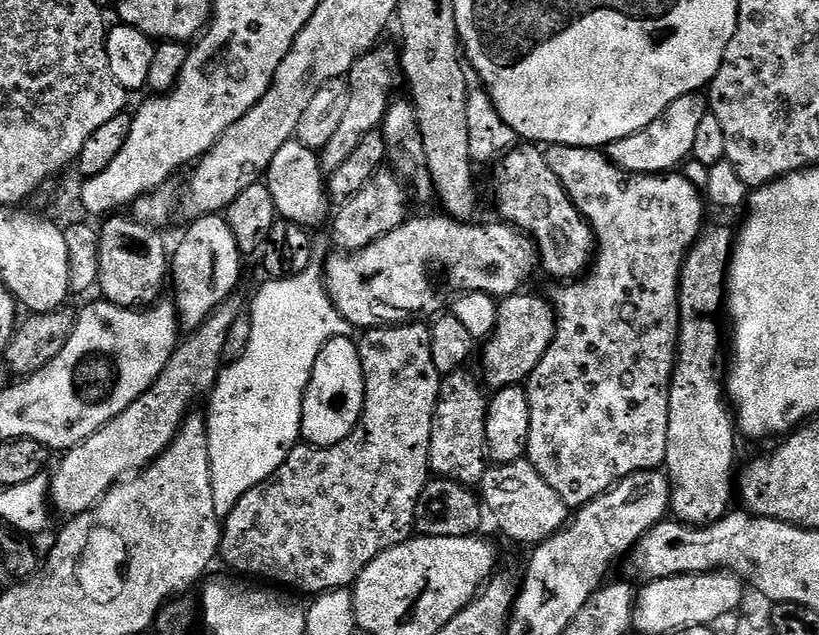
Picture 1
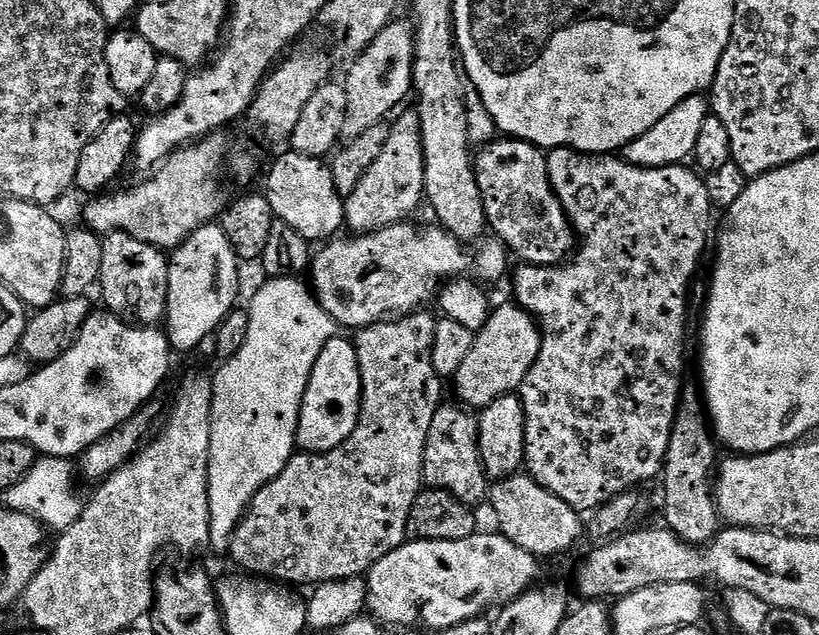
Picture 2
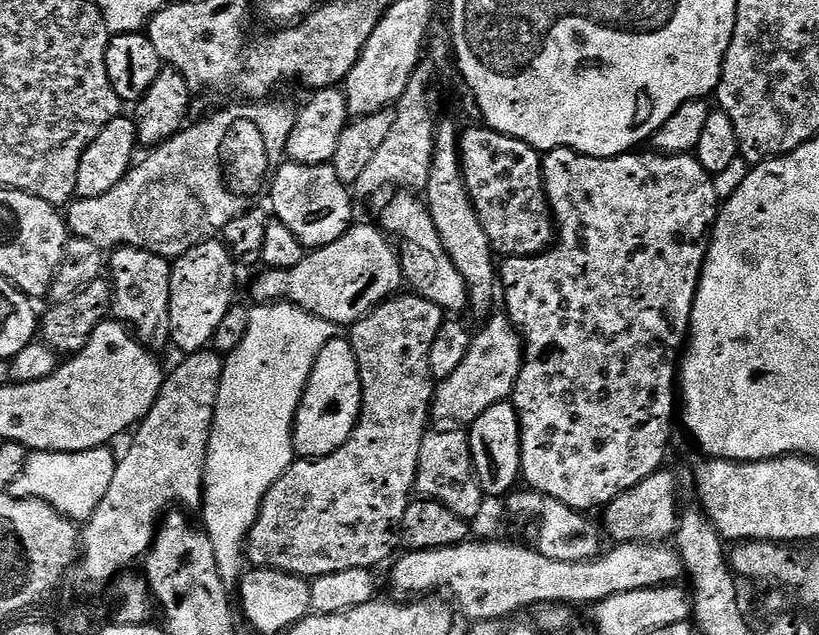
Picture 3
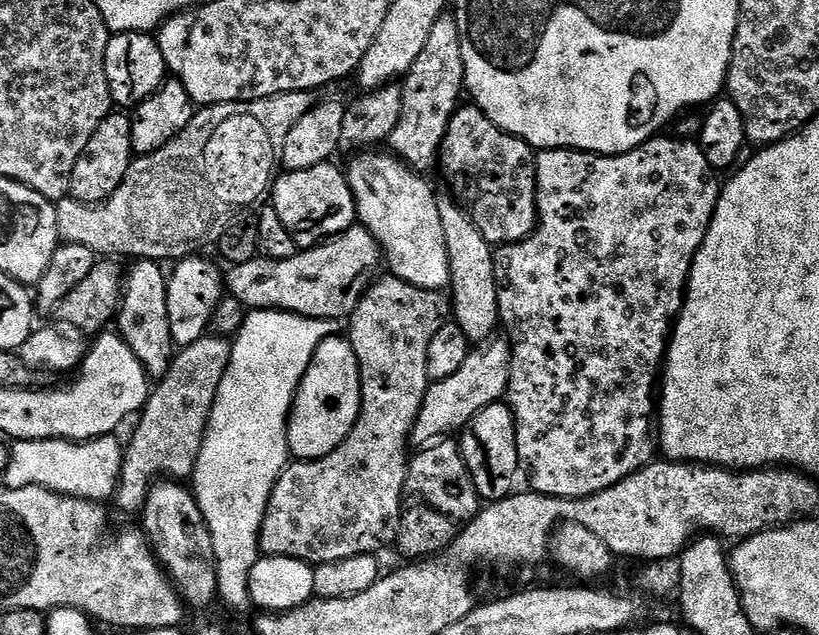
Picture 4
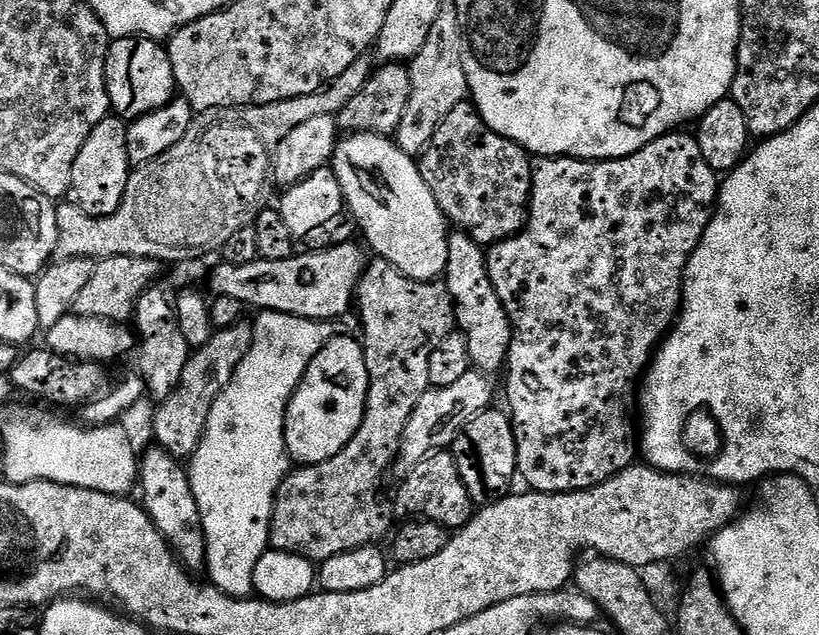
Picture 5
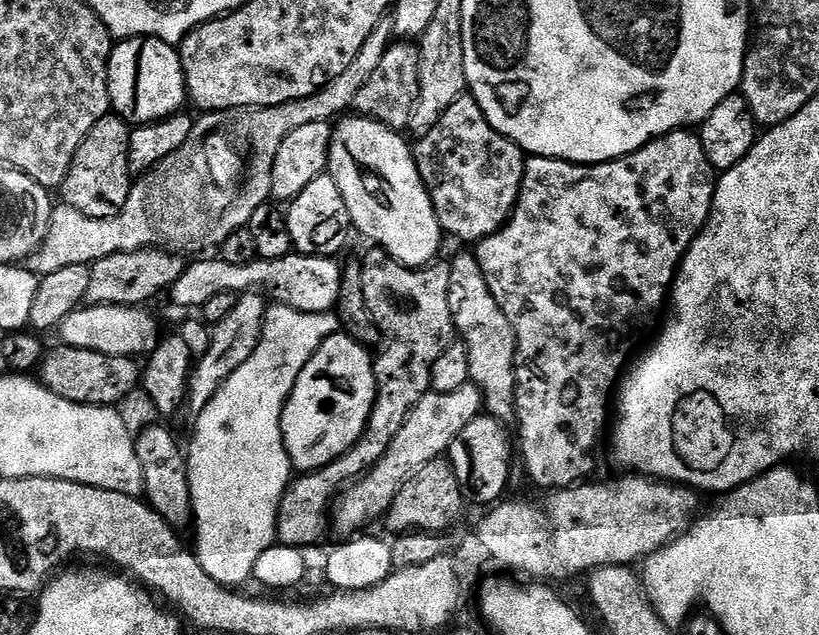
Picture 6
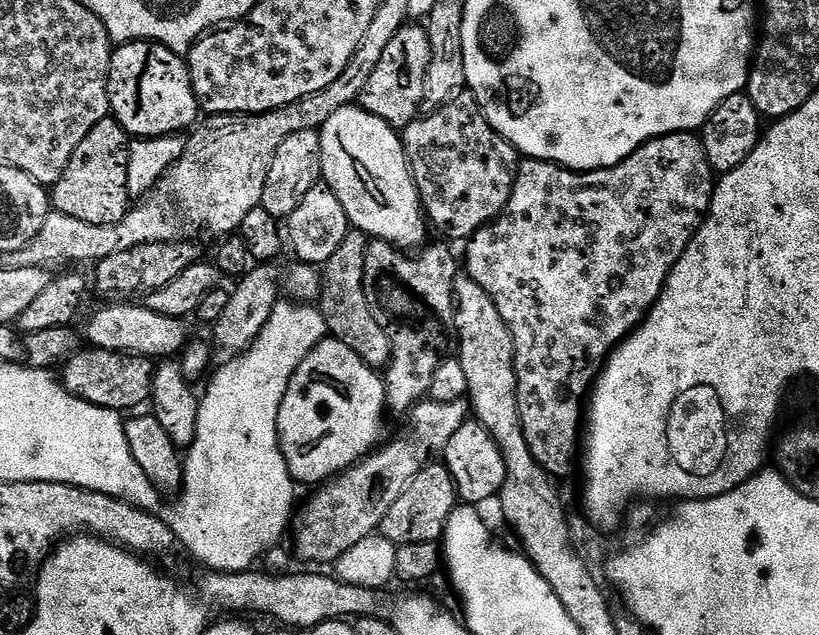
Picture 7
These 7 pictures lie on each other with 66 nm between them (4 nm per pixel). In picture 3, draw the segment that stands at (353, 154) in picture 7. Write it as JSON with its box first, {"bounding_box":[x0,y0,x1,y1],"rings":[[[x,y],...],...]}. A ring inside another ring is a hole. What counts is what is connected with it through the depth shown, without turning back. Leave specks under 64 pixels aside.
{"bounding_box":[380,192,469,314],"rings":[[[402,192],[397,200],[392,201],[384,212],[384,218],[380,221],[381,227],[391,235],[398,235],[408,240],[420,253],[412,256],[412,267],[406,270],[407,283],[414,286],[413,291],[428,301],[432,301],[447,313],[460,314],[464,308],[469,307],[469,292],[465,279],[453,264],[453,260],[446,255],[441,235],[438,234],[433,216],[428,210],[427,203],[418,200],[410,192]]]}

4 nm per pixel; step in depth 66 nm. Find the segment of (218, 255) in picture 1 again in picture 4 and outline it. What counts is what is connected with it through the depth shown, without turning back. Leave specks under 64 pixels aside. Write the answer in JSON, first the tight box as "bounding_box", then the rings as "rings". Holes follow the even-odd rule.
{"bounding_box":[166,255,226,349],"rings":[[[203,255],[186,256],[175,265],[168,276],[166,310],[170,310],[170,334],[177,349],[189,348],[194,342],[209,335],[212,315],[226,295],[226,276],[215,259],[203,260]]]}

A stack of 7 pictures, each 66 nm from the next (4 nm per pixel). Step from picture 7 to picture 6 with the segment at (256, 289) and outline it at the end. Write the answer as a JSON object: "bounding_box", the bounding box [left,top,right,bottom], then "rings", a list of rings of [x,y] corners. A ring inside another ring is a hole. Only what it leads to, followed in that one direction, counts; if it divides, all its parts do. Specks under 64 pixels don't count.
{"bounding_box":[187,291,269,414],"rings":[[[253,291],[237,295],[236,305],[230,310],[230,314],[226,314],[226,318],[222,318],[222,322],[211,325],[212,341],[210,346],[206,350],[206,354],[195,361],[194,367],[188,373],[187,411],[199,414],[202,410],[206,410],[206,406],[212,401],[214,394],[218,394],[222,382],[226,382],[226,378],[230,378],[230,374],[234,374],[234,370],[238,370],[238,366],[242,366],[242,362],[246,362],[246,358],[250,358],[250,354],[254,354],[262,334],[264,315],[268,313],[269,309],[269,305],[264,304],[264,300],[265,297],[261,293]]]}

